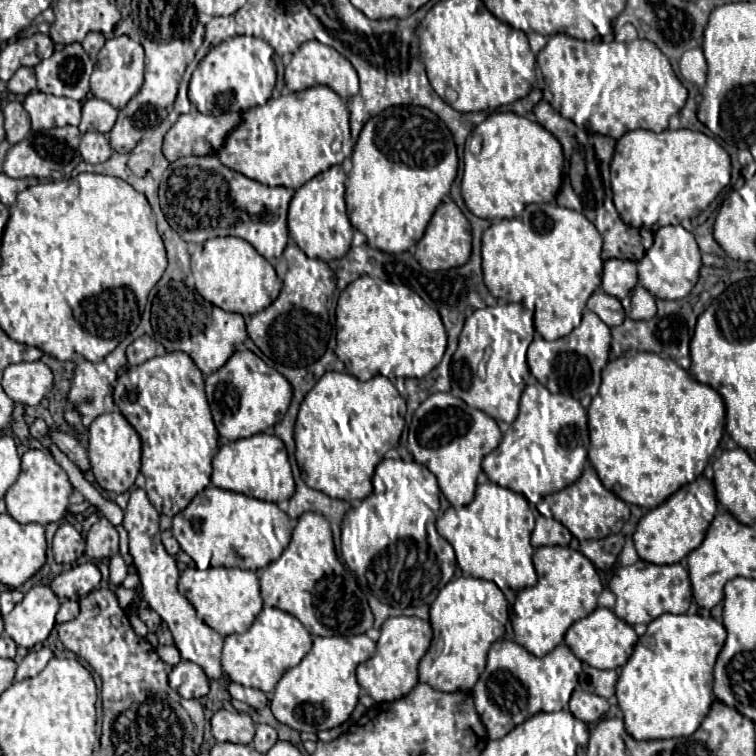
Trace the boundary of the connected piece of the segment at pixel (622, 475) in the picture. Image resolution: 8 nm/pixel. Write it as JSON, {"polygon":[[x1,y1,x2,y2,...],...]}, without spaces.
{"polygon":[[653,352,621,356,603,370,599,394,589,406,589,460,603,486,615,492,623,502,641,508,657,508,681,486,695,482,713,457,725,430,725,404,717,390,697,382,677,362,665,360]]}

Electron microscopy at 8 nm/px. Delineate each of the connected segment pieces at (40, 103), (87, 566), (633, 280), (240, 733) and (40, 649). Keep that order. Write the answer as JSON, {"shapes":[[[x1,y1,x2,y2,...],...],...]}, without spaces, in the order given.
{"shapes":[[[33,90,23,102,31,116,33,130,49,130,55,126,79,126,81,122,81,102,69,98,57,98]],[[85,562,55,576,55,580,51,582,51,590,57,594,59,600,65,600,89,594,99,586,99,582,101,582,99,568,93,562]],[[607,260,603,266,603,282,601,288,623,300,625,296,629,296,629,292,635,288,637,284,637,266,635,262,629,260]],[[219,710,211,718,211,730,217,742,251,744,255,736,255,724,245,712]],[[39,644,35,648,29,650,29,654,21,660,21,664,17,666,17,674,15,674,15,680,23,680,23,678,31,678,31,676,37,676,45,666,47,662,53,658,53,650]]]}

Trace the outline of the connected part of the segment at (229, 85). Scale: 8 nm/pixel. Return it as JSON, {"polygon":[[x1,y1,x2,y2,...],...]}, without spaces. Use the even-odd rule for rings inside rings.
{"polygon":[[235,36,219,46,199,62,197,70,189,82,189,100,203,114,223,114,223,112,245,112,253,106,263,106,275,86,277,72,273,61,274,50,255,36]]}

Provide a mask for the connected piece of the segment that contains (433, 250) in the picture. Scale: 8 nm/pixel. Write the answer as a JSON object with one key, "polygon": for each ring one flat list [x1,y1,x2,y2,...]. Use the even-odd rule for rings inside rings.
{"polygon":[[455,202,441,204,435,210,423,238,417,244,417,252,415,252,417,262,425,270,449,270,449,268,463,266,469,260,469,256,471,256,471,224,469,224,469,220,463,216,463,212,459,210,459,206]]}

